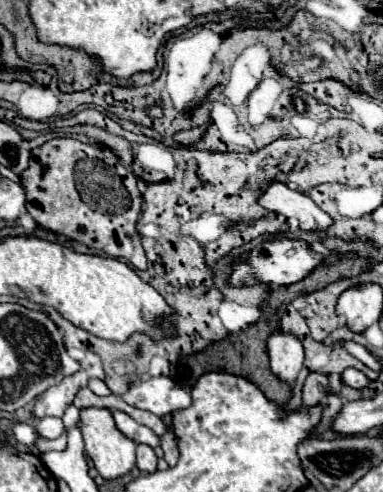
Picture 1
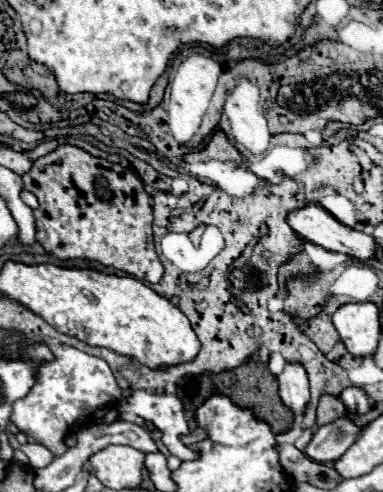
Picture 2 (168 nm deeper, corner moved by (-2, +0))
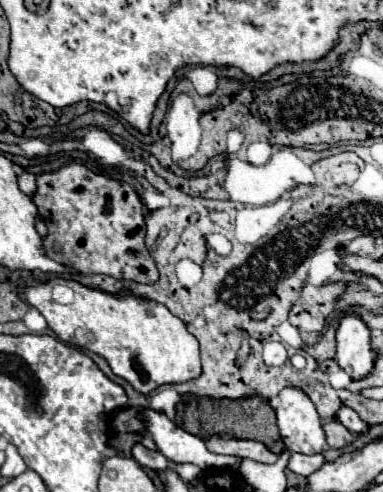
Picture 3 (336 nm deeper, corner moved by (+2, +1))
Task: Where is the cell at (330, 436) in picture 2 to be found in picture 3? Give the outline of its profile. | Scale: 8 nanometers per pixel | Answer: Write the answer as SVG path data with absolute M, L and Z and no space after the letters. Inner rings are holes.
M292 454L288 460L288 470L300 476L310 476L324 464L324 456L304 456L304 454Z

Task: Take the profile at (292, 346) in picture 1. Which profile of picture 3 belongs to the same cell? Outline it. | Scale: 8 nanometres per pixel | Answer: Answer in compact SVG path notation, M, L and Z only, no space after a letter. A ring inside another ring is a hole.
M284 388L278 394L274 410L284 450L300 454L326 452L326 432L322 428L322 420L300 388Z

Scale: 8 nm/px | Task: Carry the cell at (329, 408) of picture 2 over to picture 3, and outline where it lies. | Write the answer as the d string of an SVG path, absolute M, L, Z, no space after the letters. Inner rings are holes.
M328 420L324 422L324 430L326 430L326 438L328 438L328 446L334 450L344 448L346 444L354 442L354 436L338 422L338 420Z

